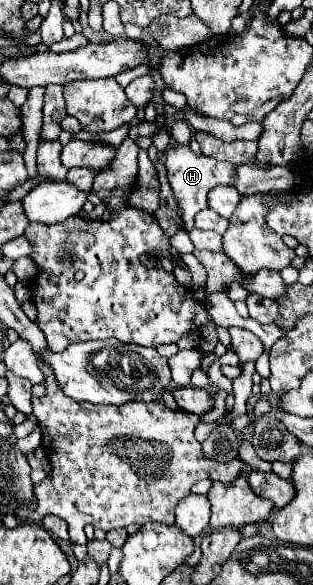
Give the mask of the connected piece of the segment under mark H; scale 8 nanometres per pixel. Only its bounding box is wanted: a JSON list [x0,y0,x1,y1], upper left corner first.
[165,144,235,232]

